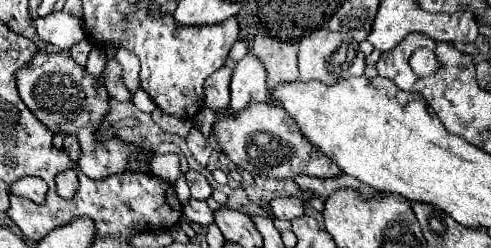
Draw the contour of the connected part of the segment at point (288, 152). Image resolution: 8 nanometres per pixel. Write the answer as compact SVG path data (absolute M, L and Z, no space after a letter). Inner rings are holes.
M252 104L246 112L238 112L236 118L220 118L214 124L214 136L228 158L250 174L270 178L294 178L298 174L334 178L342 174L342 170L326 154L310 144L310 140L296 126L294 118L278 106Z

